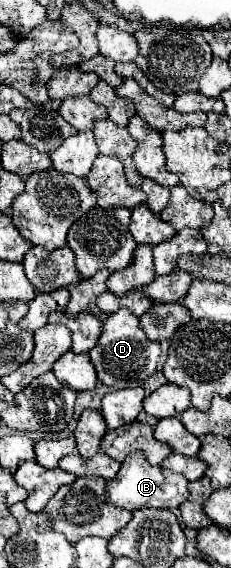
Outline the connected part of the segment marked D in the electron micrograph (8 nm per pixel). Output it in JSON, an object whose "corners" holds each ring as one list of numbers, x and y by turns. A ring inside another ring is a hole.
{"corners":[[125,308,111,314,105,320,103,326,103,334,99,338,99,342,95,344,95,348,89,350,89,358,97,370,97,378,101,384,109,386,109,388,131,388,131,386,139,386,141,380,149,378,159,362,159,344,149,342,143,328,139,326,139,318,133,316,131,312,127,312]]}

